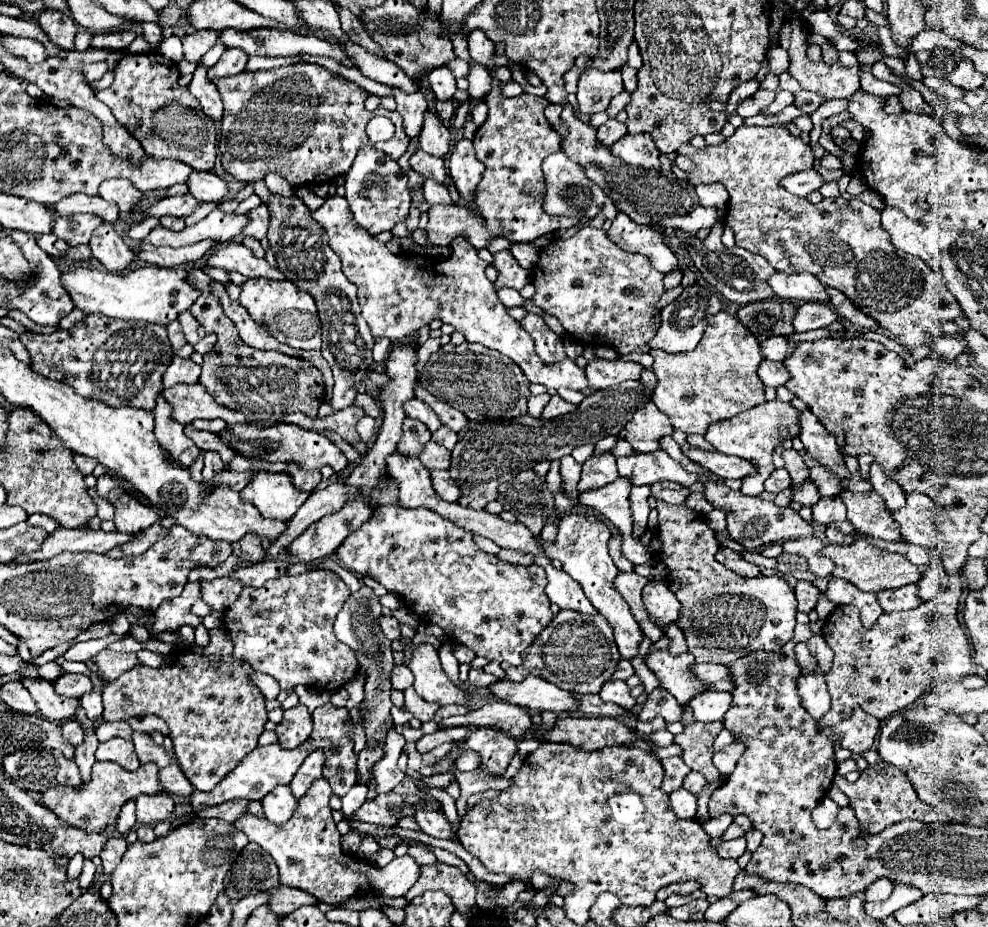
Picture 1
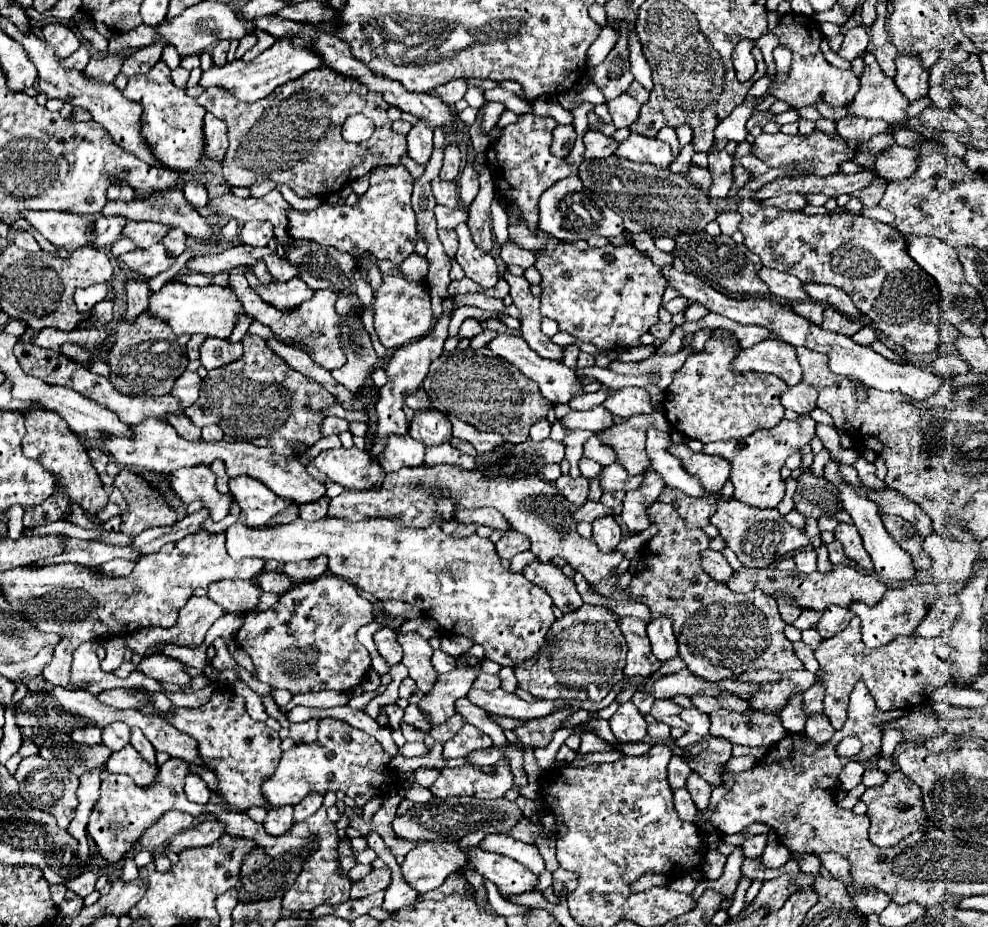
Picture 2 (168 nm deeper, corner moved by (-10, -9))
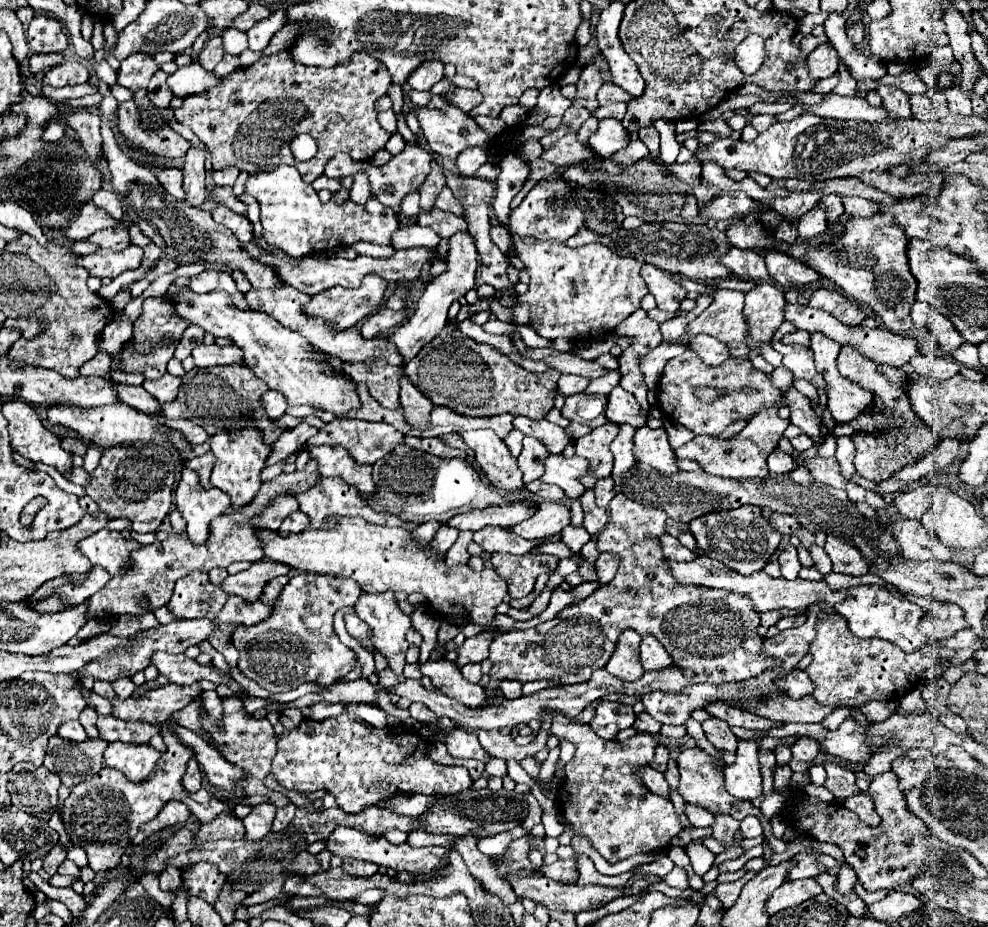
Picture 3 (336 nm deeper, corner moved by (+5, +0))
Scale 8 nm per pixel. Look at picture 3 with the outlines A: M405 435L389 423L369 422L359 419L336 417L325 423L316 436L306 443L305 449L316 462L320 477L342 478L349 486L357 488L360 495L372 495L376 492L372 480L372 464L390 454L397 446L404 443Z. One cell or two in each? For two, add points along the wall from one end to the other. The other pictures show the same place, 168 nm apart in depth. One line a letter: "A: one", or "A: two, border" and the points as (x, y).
A: two, border (306, 445), (327, 443), (331, 446), (341, 446), (358, 463), (371, 465)

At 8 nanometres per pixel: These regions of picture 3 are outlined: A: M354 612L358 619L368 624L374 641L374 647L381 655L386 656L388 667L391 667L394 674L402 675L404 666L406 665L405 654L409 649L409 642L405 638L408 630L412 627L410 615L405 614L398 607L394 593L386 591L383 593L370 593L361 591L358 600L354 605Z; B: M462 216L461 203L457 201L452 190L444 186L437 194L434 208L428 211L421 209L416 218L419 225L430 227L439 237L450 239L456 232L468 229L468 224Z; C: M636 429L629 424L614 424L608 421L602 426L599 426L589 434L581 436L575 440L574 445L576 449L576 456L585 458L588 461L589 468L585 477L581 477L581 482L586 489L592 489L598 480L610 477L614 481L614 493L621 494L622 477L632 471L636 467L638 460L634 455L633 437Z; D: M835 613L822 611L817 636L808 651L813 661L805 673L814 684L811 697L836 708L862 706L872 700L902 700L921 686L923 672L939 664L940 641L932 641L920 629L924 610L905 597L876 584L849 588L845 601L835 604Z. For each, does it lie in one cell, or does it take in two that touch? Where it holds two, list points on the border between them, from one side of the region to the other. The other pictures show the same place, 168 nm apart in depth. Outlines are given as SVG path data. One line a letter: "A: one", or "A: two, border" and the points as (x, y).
A: one
B: two, border (434, 207), (436, 206), (461, 216)
C: two, border (620, 425), (609, 446), (613, 457), (610, 476)
D: two, border (835, 613), (845, 619), (848, 629), (858, 637), (886, 639), (905, 651), (932, 642)

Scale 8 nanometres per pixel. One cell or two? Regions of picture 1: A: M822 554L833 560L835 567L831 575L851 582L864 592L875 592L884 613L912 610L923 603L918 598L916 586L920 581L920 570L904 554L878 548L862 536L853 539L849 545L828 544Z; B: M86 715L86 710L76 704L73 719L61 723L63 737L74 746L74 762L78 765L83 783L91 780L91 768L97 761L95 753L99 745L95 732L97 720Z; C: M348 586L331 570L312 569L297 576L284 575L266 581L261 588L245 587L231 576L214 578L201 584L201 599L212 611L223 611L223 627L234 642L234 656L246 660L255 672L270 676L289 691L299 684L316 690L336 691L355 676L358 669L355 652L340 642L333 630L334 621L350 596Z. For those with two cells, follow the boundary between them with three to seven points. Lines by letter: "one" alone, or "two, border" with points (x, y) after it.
A: two, border (915, 585), (909, 583), (899, 587), (887, 587), (880, 589), (876, 593)
B: two, border (73, 719), (84, 730), (82, 742), (74, 748)
C: two, border (244, 586), (233, 602), (223, 611)

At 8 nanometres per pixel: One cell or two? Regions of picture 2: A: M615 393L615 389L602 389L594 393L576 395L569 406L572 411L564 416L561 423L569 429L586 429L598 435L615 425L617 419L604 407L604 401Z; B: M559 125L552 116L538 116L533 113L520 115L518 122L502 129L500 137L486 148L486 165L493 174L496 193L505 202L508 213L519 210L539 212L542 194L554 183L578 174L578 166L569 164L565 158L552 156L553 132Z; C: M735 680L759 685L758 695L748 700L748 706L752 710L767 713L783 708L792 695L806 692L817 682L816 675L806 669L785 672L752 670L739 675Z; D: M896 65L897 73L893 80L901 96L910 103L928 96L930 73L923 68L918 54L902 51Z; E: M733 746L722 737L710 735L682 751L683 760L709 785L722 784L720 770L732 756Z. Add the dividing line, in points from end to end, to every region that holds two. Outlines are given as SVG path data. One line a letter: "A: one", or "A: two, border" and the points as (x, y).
A: two, border (602, 404), (583, 411), (572, 410)
B: one
C: one
D: one
E: one

